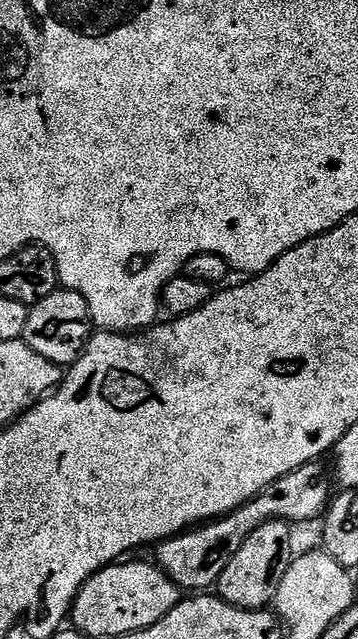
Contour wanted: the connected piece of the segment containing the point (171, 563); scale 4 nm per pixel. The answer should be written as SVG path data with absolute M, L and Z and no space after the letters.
M318 462L307 463L301 469L273 481L257 497L253 497L245 505L241 505L236 511L230 511L222 515L220 519L212 519L210 523L204 523L190 531L183 532L173 539L167 539L158 544L158 566L174 581L184 592L203 593L214 588L219 582L221 573L225 573L225 565L245 545L249 533L253 529L261 529L271 519L282 519L285 523L298 525L298 523L311 523L320 518L326 512L332 498L333 490L327 483L319 483L323 471Z

